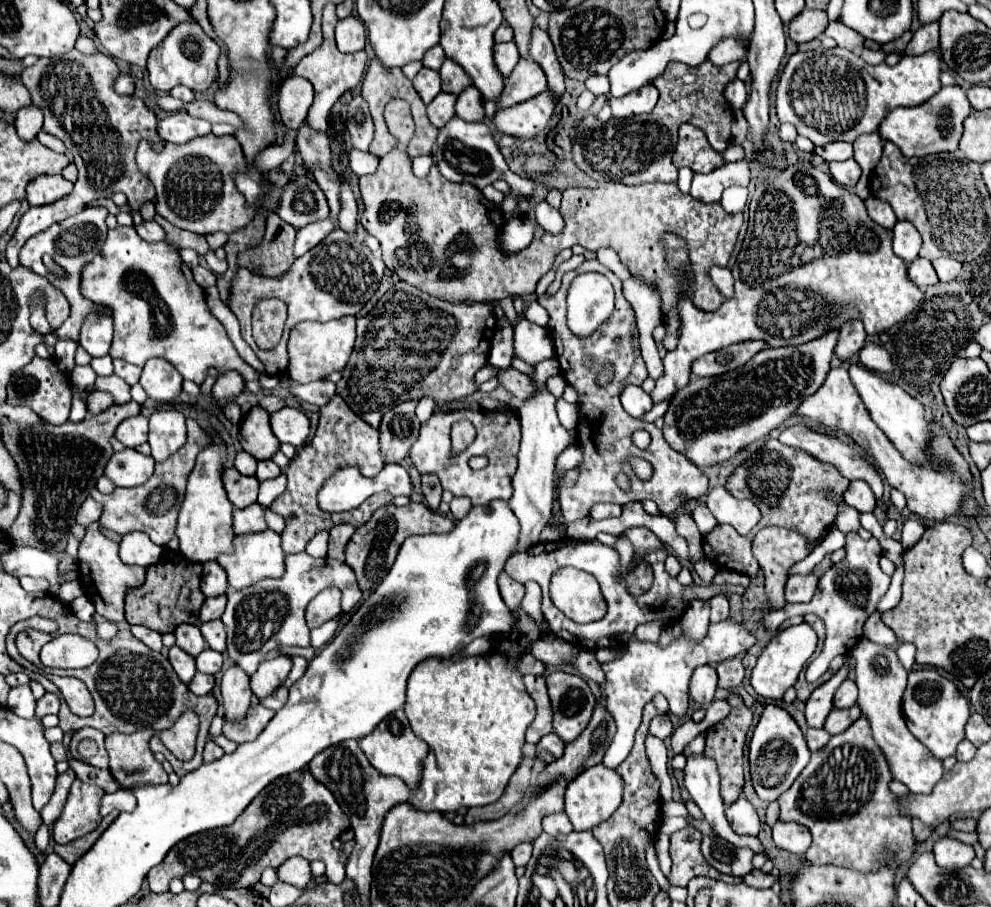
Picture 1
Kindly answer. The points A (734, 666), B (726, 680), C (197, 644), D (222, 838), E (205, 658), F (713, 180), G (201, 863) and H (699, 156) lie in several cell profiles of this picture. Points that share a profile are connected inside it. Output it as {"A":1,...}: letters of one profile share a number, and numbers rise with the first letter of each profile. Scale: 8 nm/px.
{"A":1,"B":1,"C":2,"D":3,"E":4,"F":5,"G":3,"H":6}

